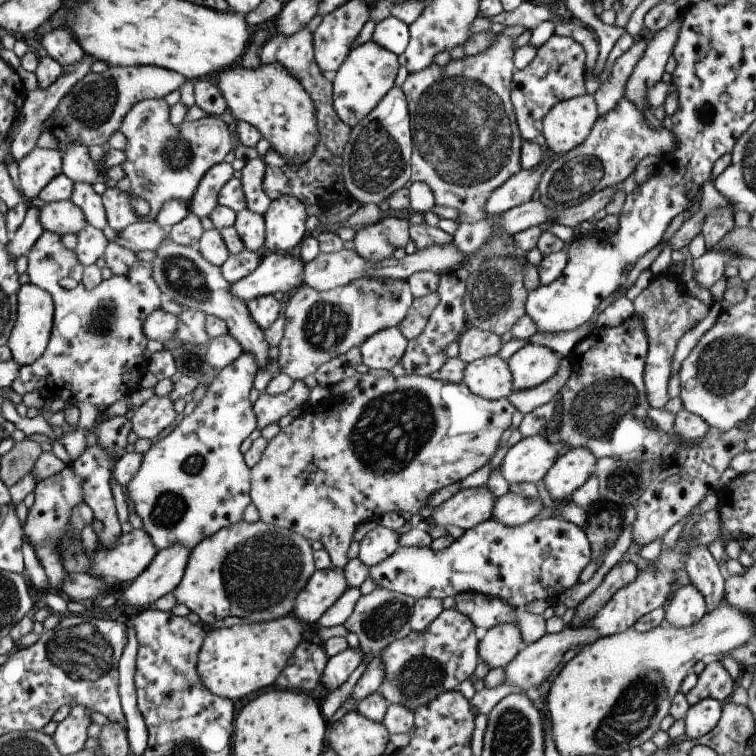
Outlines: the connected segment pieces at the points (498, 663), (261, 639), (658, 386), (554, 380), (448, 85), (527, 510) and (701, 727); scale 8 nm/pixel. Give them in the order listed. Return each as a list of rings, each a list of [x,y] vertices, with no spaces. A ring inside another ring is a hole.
[[[506,622],[486,629],[483,638],[478,640],[476,649],[478,658],[490,669],[503,669],[523,646],[518,626],[514,622]]]
[[[289,614],[267,622],[242,622],[207,632],[197,653],[196,669],[201,684],[231,702],[273,685],[287,659],[303,640],[305,627],[306,624]]]
[[[669,272],[653,276],[632,301],[632,305],[633,315],[642,320],[648,342],[642,374],[645,396],[650,407],[661,409],[669,400],[668,380],[675,345],[685,332],[707,314],[708,308],[695,297],[689,296],[679,277]]]
[[[561,357],[557,372],[553,376],[537,386],[525,390],[512,390],[506,399],[515,410],[519,410],[523,415],[543,406],[543,404],[557,396],[559,389],[565,384],[570,375],[570,366],[569,360]]]
[[[522,25],[506,26],[502,32],[494,33],[491,44],[473,56],[463,55],[462,58],[457,60],[449,59],[444,66],[436,65],[431,63],[427,65],[427,68],[422,68],[417,72],[409,73],[406,76],[400,89],[406,98],[406,105],[409,113],[409,128],[411,129],[411,142],[412,151],[410,154],[410,181],[419,181],[425,183],[434,198],[434,204],[438,204],[444,207],[452,208],[457,211],[458,223],[474,223],[482,219],[483,204],[485,204],[487,197],[498,187],[501,186],[511,175],[520,171],[520,144],[522,138],[518,133],[518,126],[514,117],[512,104],[510,103],[510,82],[512,74],[515,69],[511,62],[511,57],[514,50],[511,48],[514,40],[525,30],[526,28]]]
[[[509,490],[496,498],[491,519],[508,527],[514,527],[533,519],[543,508],[541,499],[532,499]]]
[[[709,697],[688,705],[687,712],[682,718],[683,736],[687,739],[698,739],[707,734],[718,723],[721,709],[721,704]]]

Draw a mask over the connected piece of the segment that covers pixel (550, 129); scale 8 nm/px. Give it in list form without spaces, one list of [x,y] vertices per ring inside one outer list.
[[[585,93],[554,104],[541,119],[540,134],[549,150],[561,156],[583,142],[596,118],[594,98]]]

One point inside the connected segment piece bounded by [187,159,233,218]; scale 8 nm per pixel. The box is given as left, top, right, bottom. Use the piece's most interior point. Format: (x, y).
(204, 198)

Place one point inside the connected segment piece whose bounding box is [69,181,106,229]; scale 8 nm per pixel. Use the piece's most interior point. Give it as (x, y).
(82, 195)

